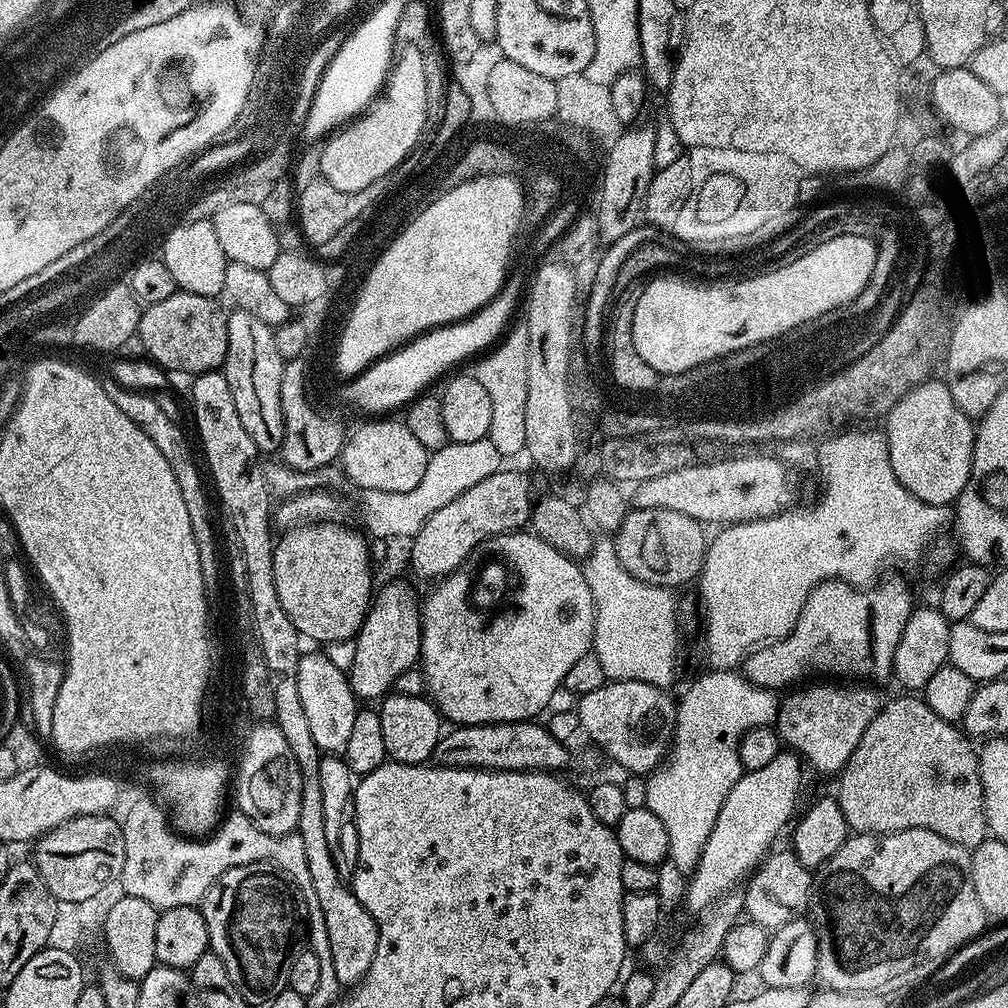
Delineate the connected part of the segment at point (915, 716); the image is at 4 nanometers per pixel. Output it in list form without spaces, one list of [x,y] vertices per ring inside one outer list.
[[[900,695],[904,696],[890,701],[889,704],[887,701],[881,707],[879,714],[874,718],[874,722],[870,722],[870,726],[866,726],[866,734],[862,734],[858,746],[854,746],[854,754],[850,754],[846,766],[838,773],[840,789],[835,789],[834,795],[842,806],[842,814],[846,818],[849,829],[856,834],[879,834],[881,832],[901,832],[902,830],[910,830],[911,828],[921,828],[922,830],[930,830],[934,834],[938,834],[942,838],[946,838],[963,848],[969,850],[977,848],[983,840],[989,839],[990,833],[988,823],[986,822],[984,795],[982,794],[980,758],[977,749],[975,747],[972,749],[973,741],[953,721],[938,718],[938,714],[934,714],[934,710],[930,710],[928,703],[919,695]]]

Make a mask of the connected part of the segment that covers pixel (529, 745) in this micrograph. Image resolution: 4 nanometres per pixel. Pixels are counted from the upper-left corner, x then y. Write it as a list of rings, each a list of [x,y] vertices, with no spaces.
[[[535,719],[519,720],[518,722],[502,722],[501,724],[466,724],[463,726],[453,727],[452,733],[441,735],[438,746],[436,747],[436,755],[434,757],[437,765],[446,768],[493,768],[495,772],[550,772],[555,773],[556,768],[564,768],[568,764],[568,748],[569,745],[565,741],[554,738],[554,734],[550,734],[550,730],[543,723],[537,722]]]

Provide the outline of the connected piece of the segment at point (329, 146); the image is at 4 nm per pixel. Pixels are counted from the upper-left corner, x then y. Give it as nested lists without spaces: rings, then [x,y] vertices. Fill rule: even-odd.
[[[404,44],[395,53],[387,79],[376,99],[355,119],[344,124],[339,130],[333,131],[323,141],[324,149],[320,152],[318,172],[319,175],[326,178],[326,182],[330,182],[330,186],[347,192],[358,192],[366,188],[368,180],[376,180],[376,176],[380,176],[380,172],[389,172],[392,169],[392,164],[397,164],[400,156],[407,154],[408,144],[412,144],[412,140],[416,140],[416,132],[420,132],[421,122],[426,122],[424,119],[425,76],[426,70],[422,63],[422,53],[414,46]]]

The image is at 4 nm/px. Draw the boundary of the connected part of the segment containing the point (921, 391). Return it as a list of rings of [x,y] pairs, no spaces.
[[[938,379],[924,380],[916,388],[910,389],[886,415],[888,425],[883,425],[882,431],[888,437],[890,466],[894,470],[894,478],[898,478],[898,482],[906,486],[906,490],[910,490],[914,498],[922,498],[922,502],[952,506],[970,478],[976,430],[973,417],[967,416],[960,409],[958,402],[954,402],[947,383]]]

